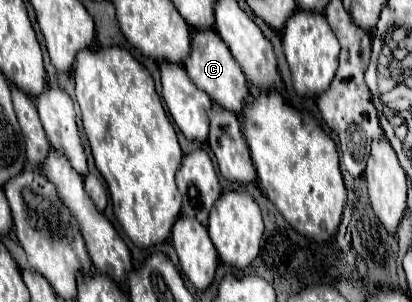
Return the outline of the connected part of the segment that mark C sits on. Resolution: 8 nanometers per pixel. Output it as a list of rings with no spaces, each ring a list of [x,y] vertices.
[[[193,31],[193,45],[191,45],[191,53],[183,63],[187,75],[191,77],[191,81],[203,89],[213,103],[221,105],[223,109],[229,109],[231,113],[241,113],[241,109],[247,105],[247,97],[251,95],[251,87],[243,75],[243,71],[239,69],[237,61],[233,59],[233,55],[229,53],[229,49],[225,47],[225,43],[221,41],[221,37],[211,31]]]

